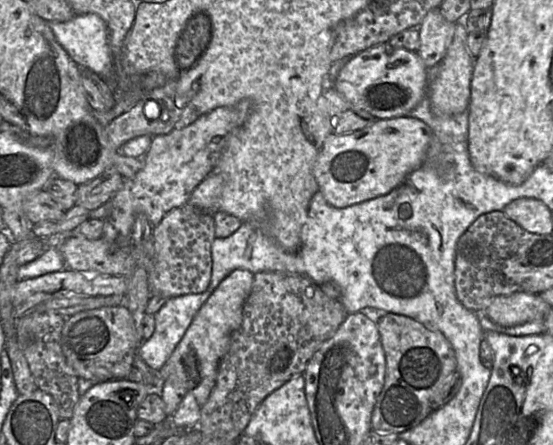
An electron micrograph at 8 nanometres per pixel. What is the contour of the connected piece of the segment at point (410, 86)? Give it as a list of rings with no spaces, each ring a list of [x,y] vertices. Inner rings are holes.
[[[381,43],[353,55],[333,87],[349,102],[377,119],[407,116],[427,96],[428,68],[414,51]]]

